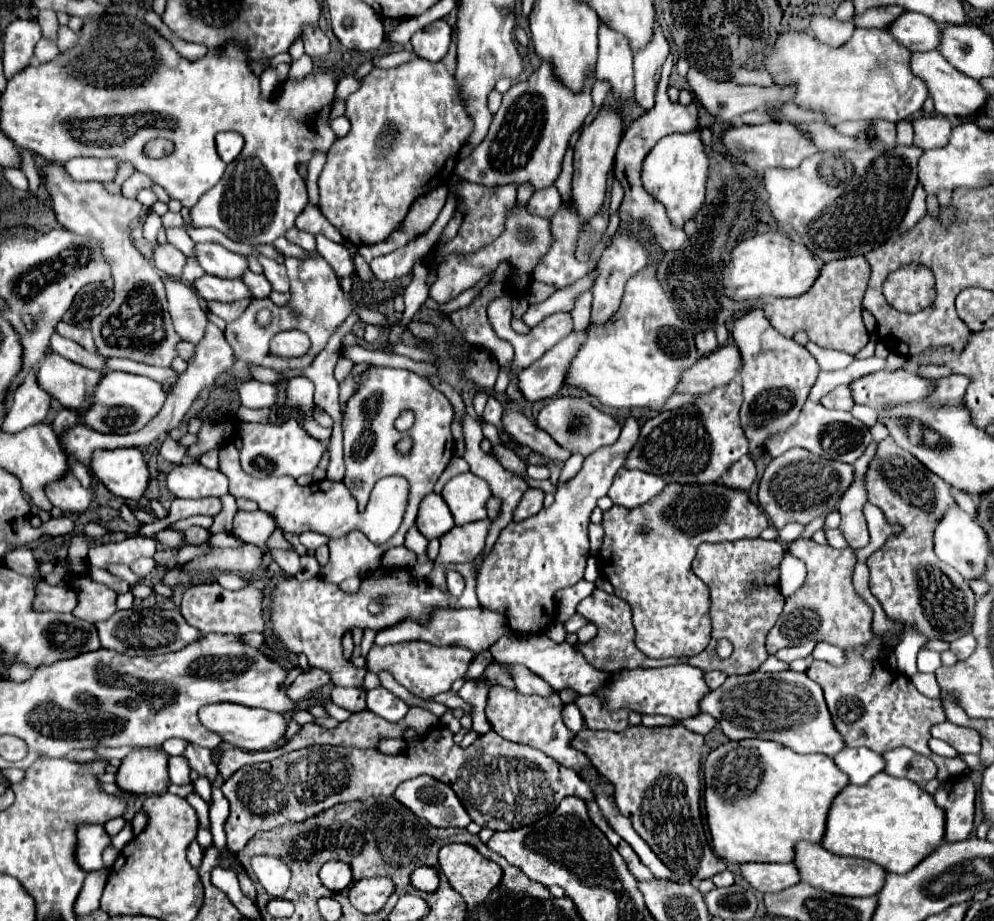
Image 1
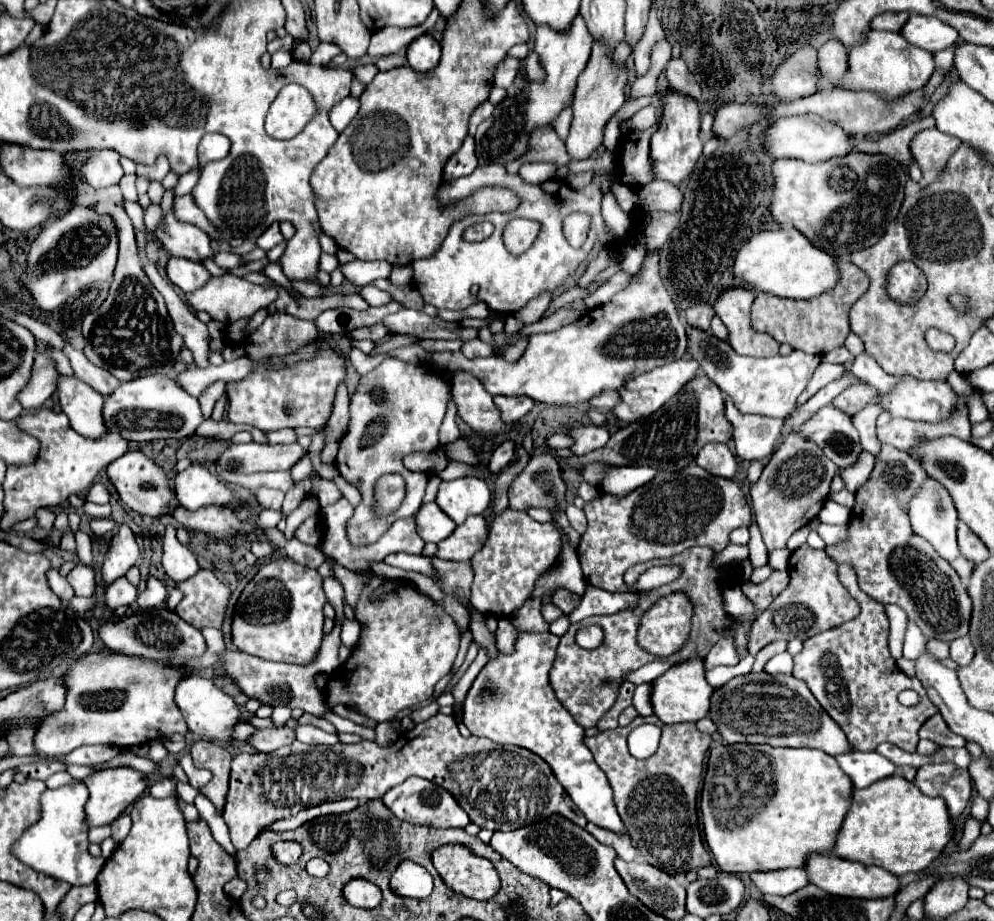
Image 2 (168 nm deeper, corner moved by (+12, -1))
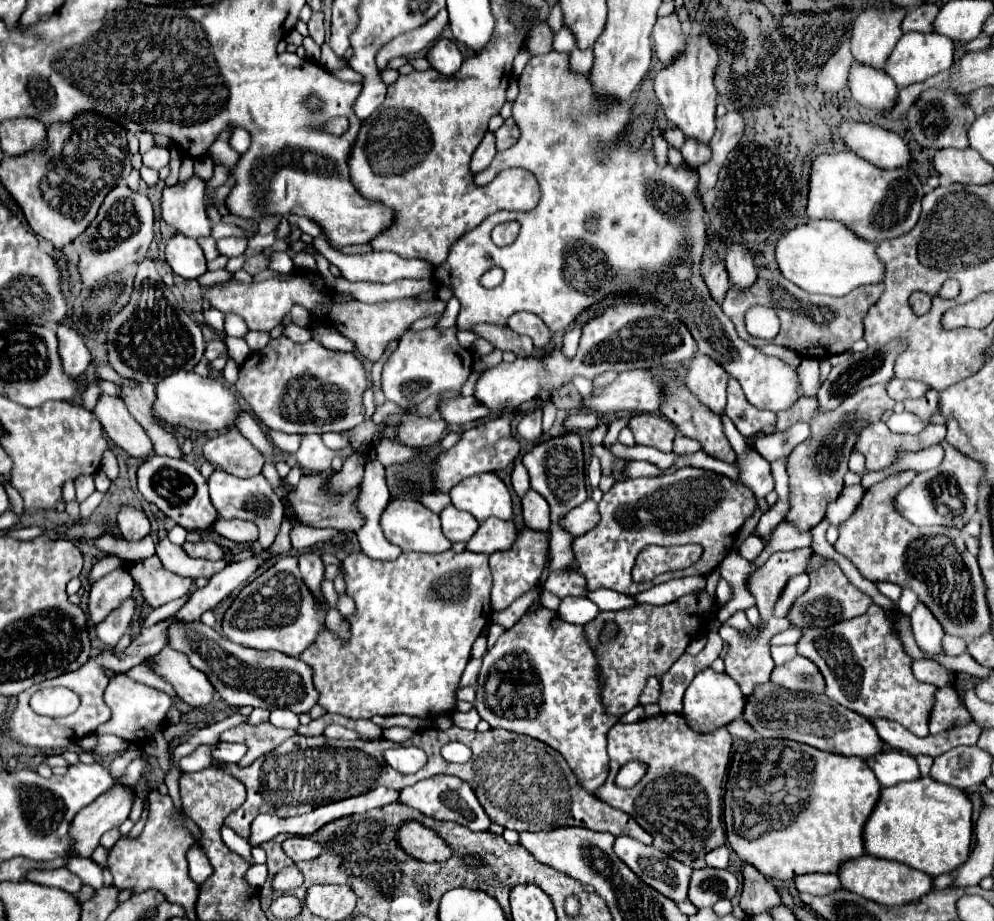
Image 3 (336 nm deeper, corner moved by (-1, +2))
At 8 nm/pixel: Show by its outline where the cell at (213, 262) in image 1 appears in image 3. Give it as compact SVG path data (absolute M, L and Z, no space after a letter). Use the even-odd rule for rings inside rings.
M196 174L174 186L166 186L162 194L162 218L184 236L200 238L210 236L212 222L206 214L206 194L204 180Z

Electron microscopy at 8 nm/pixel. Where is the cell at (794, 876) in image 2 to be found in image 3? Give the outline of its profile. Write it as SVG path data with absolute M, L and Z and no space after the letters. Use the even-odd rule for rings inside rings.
M804 874L796 878L796 888L798 892L826 896L828 892L842 890L842 884L836 874Z

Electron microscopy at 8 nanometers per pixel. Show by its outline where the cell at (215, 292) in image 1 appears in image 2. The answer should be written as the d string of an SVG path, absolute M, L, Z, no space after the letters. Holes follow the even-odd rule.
M171 257L167 263L167 275L173 285L177 285L183 293L197 291L211 279L211 273L201 263L191 263L189 259Z

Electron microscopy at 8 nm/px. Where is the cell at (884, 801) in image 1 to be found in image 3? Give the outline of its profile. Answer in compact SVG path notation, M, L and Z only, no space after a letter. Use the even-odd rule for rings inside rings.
M930 776L916 782L884 788L864 828L866 852L876 858L896 860L932 878L956 870L970 854L972 802L960 788L934 782Z

